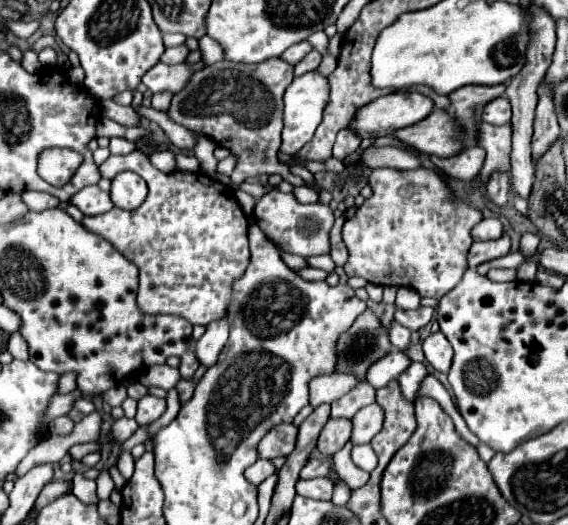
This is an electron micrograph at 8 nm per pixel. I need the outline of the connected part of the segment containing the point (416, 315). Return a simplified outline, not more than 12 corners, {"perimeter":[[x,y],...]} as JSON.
{"perimeter":[[431,307],[395,309],[395,321],[417,331],[431,321]]}

